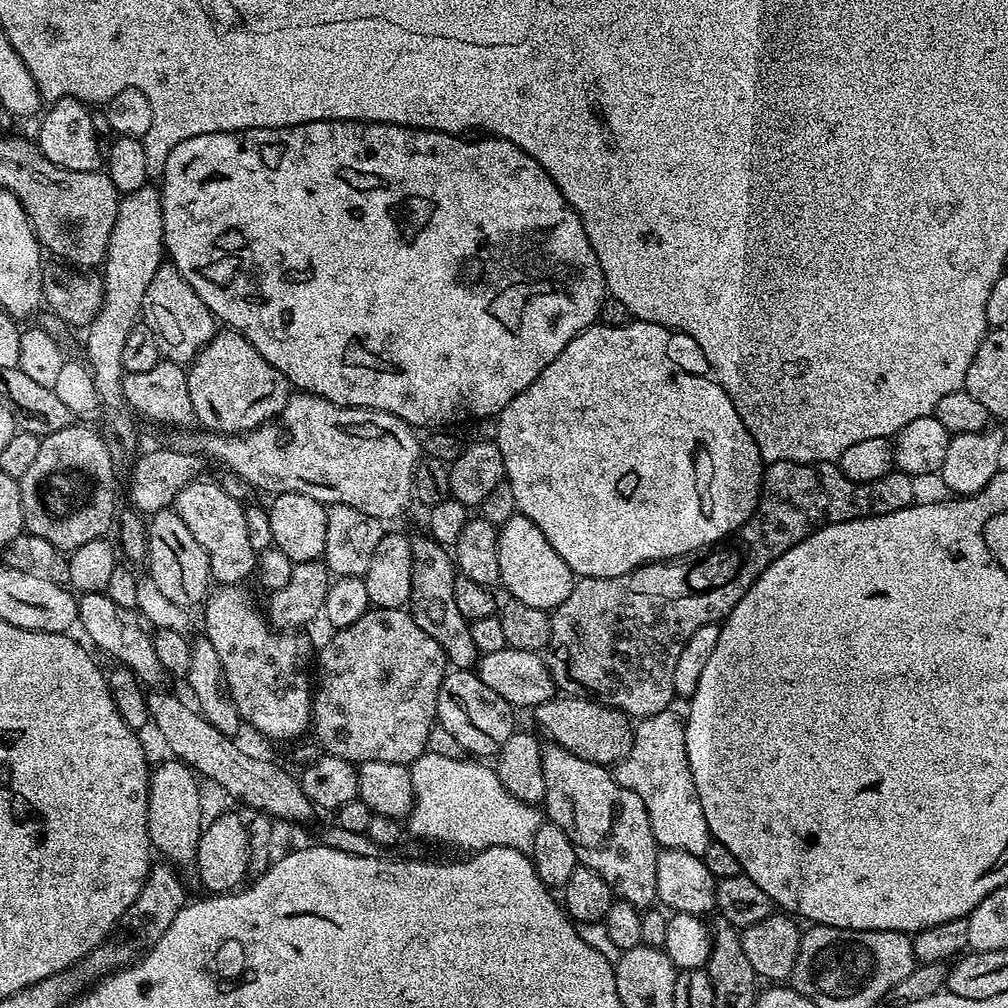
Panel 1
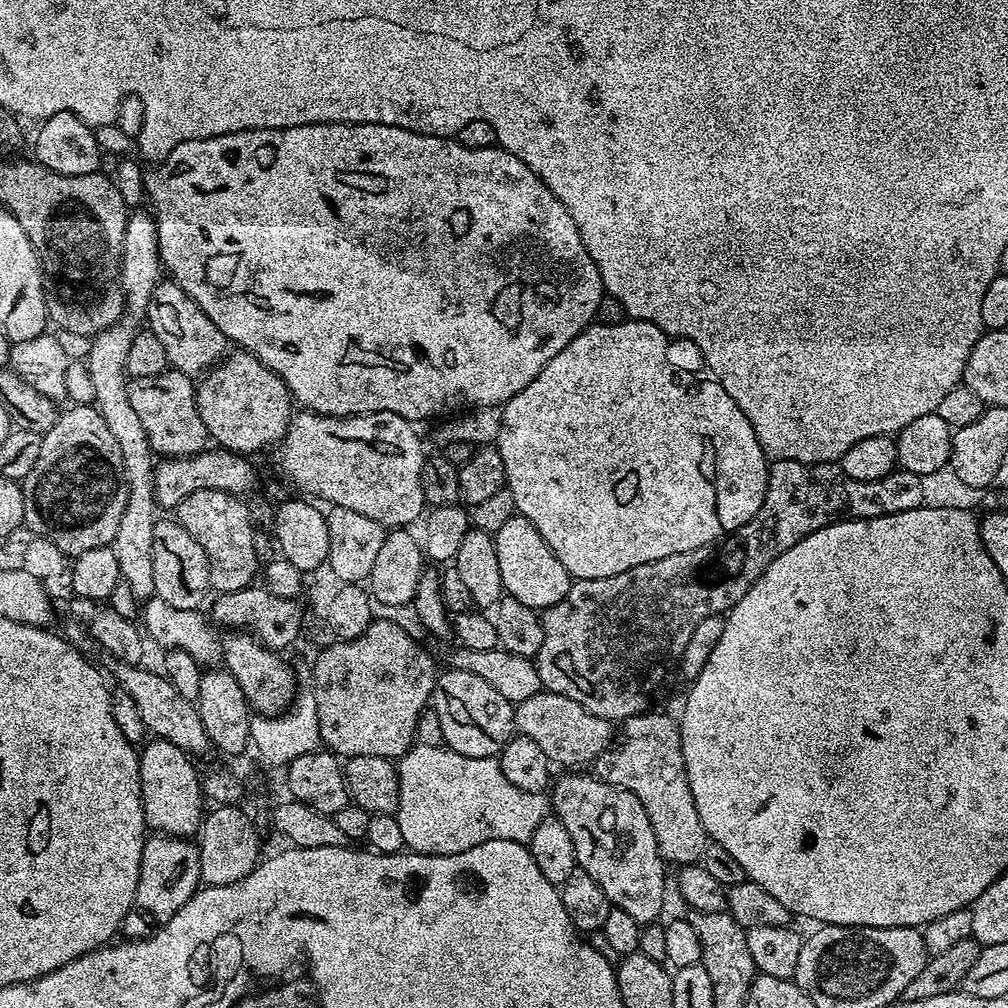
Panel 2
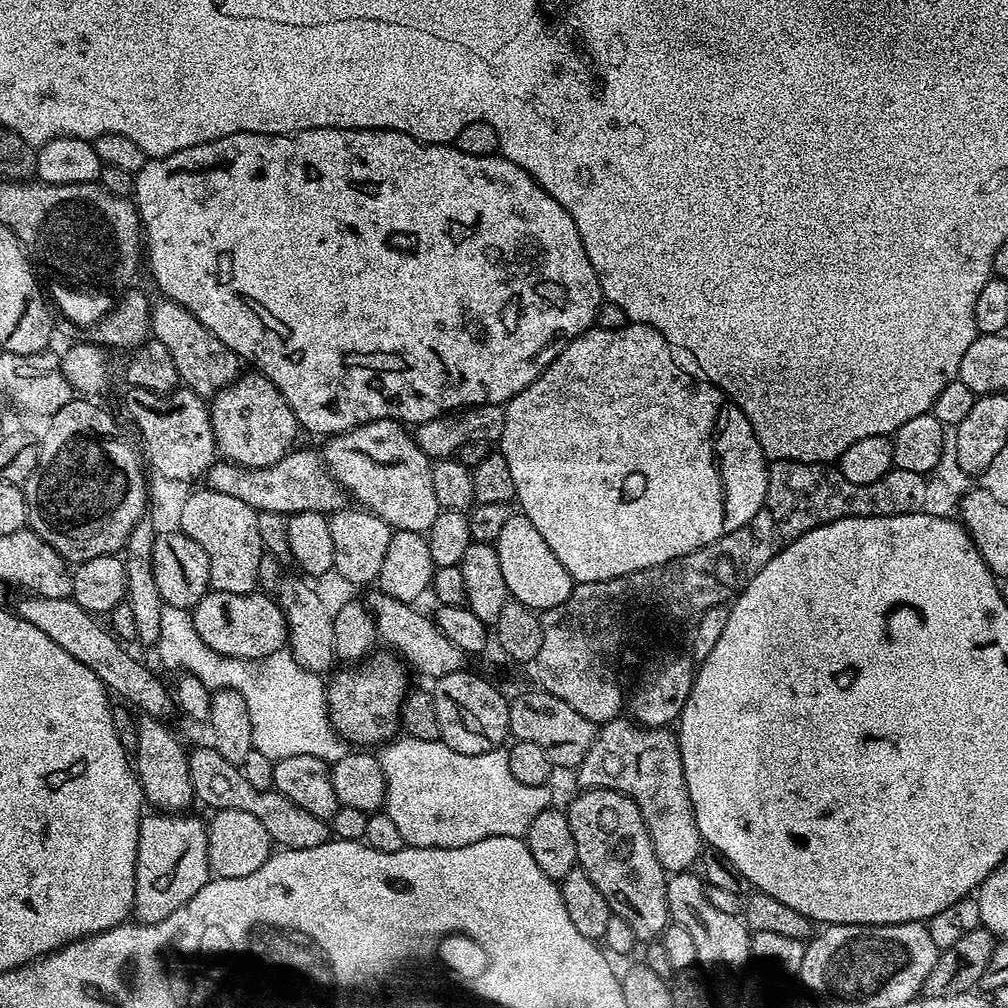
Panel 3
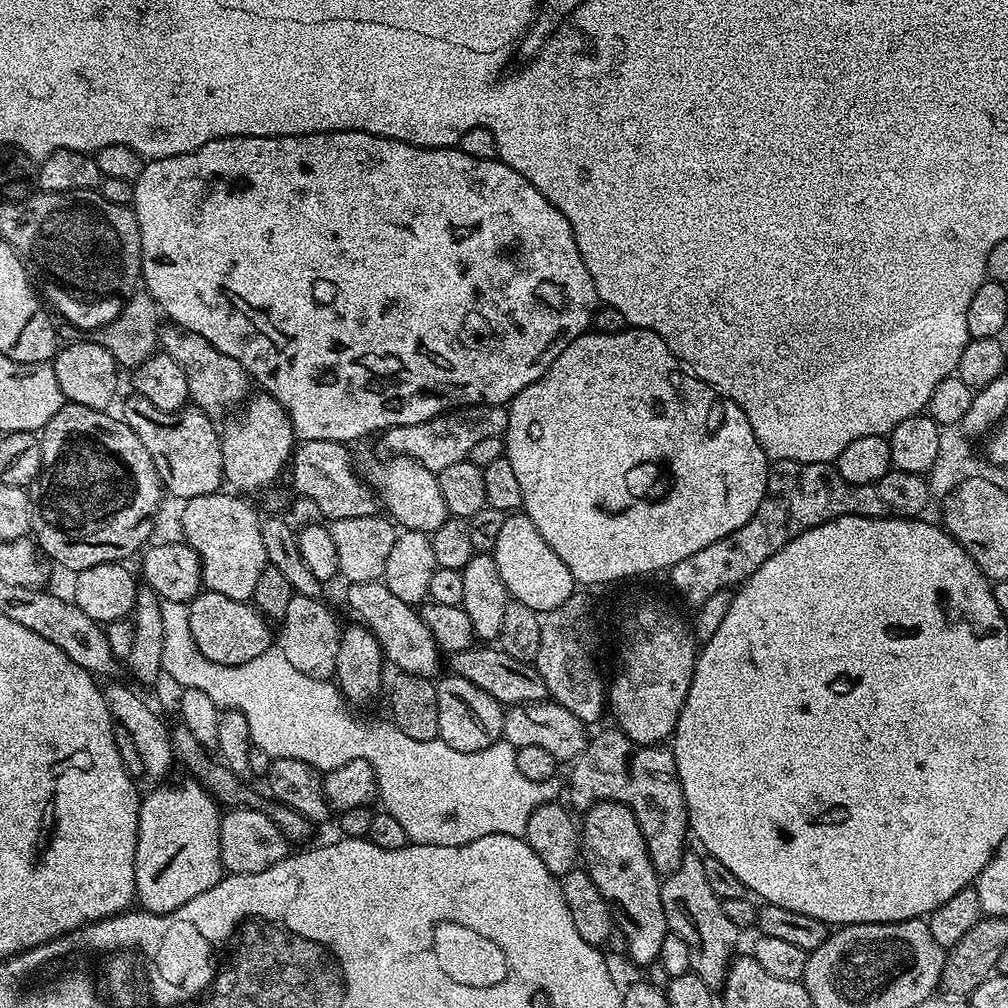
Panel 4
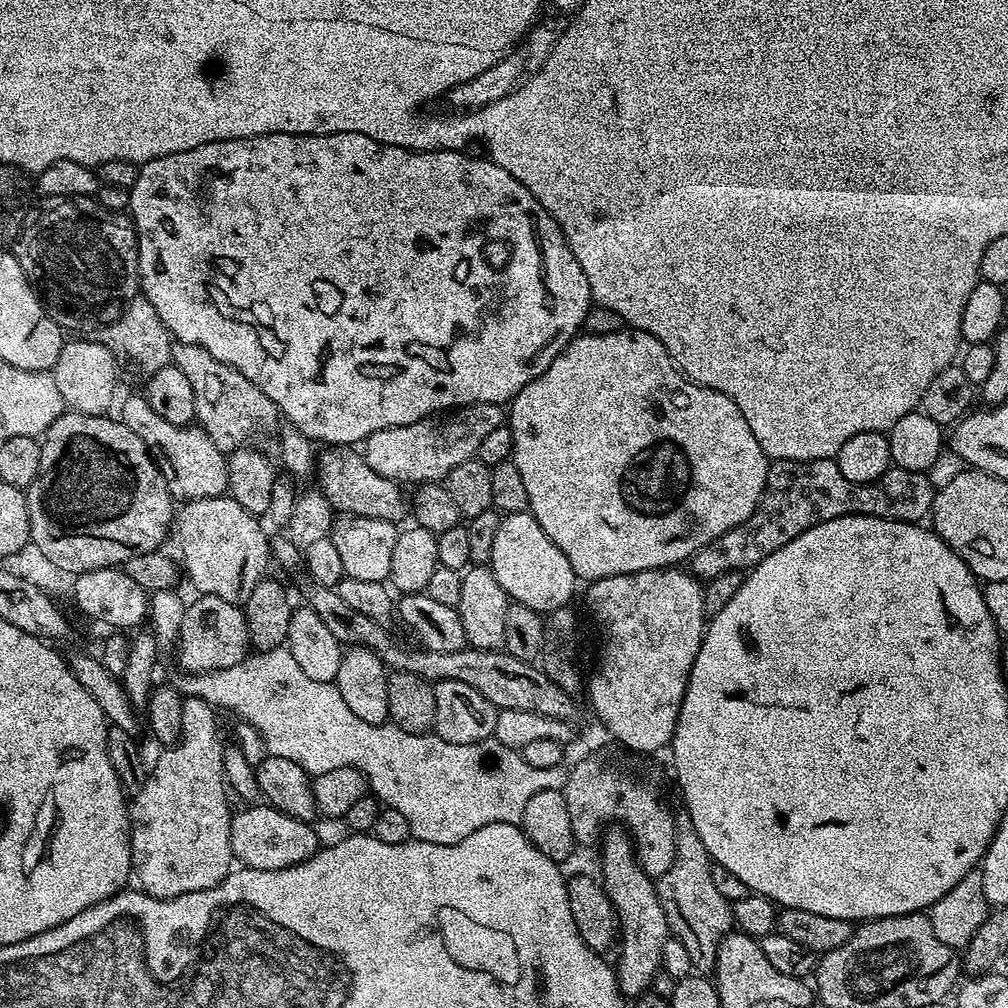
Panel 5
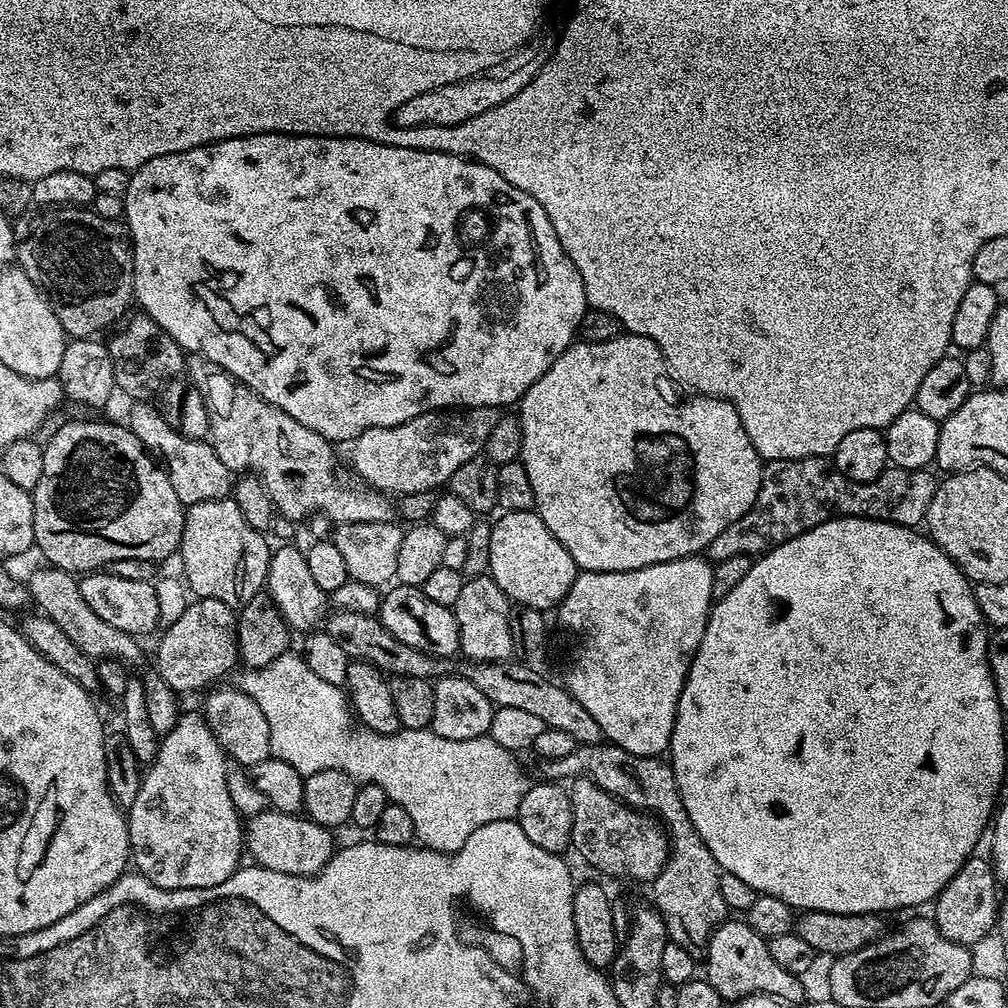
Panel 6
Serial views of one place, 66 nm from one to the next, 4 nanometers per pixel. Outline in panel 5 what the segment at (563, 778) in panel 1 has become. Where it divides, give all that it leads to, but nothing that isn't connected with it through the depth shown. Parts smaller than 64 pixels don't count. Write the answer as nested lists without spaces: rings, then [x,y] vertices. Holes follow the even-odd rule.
[[[609,827],[599,841],[599,848],[599,875],[616,911],[619,928],[620,961],[615,961],[614,964],[616,981],[624,997],[639,998],[651,989],[652,980],[656,973],[661,971],[662,946],[666,946],[670,938],[666,914],[662,914],[662,902],[658,902],[653,877],[648,876],[646,870],[642,870],[636,858],[636,845],[623,827]]]

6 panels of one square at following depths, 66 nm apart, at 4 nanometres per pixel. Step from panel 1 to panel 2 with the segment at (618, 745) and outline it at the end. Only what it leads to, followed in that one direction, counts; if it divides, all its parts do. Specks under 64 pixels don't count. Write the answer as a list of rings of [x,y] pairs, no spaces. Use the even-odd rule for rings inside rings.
[[[541,690],[538,694],[530,694],[526,702],[515,705],[515,710],[515,731],[532,739],[553,765],[565,764],[565,769],[568,770],[584,766],[580,764],[591,765],[601,754],[613,747],[613,721],[598,718],[598,714],[590,714],[590,710],[586,710],[586,706],[578,706],[574,698]]]

